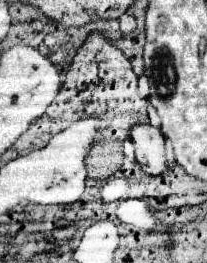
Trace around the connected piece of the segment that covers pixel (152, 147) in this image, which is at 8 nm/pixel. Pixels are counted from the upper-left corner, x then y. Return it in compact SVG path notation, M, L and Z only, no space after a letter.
M149 123L135 125L131 131L131 139L133 139L137 163L141 165L141 169L151 177L163 175L169 163L167 163L167 149L165 149L165 139L161 131L151 127Z

